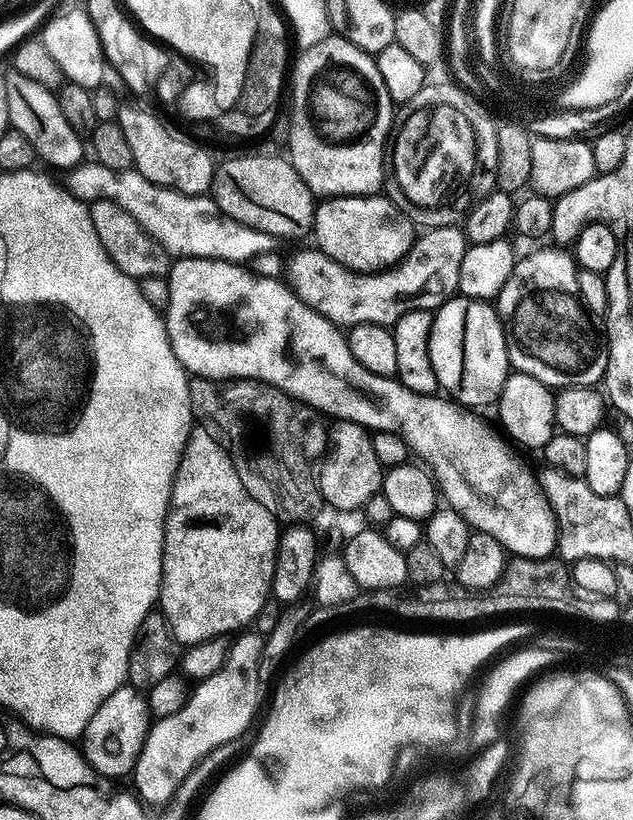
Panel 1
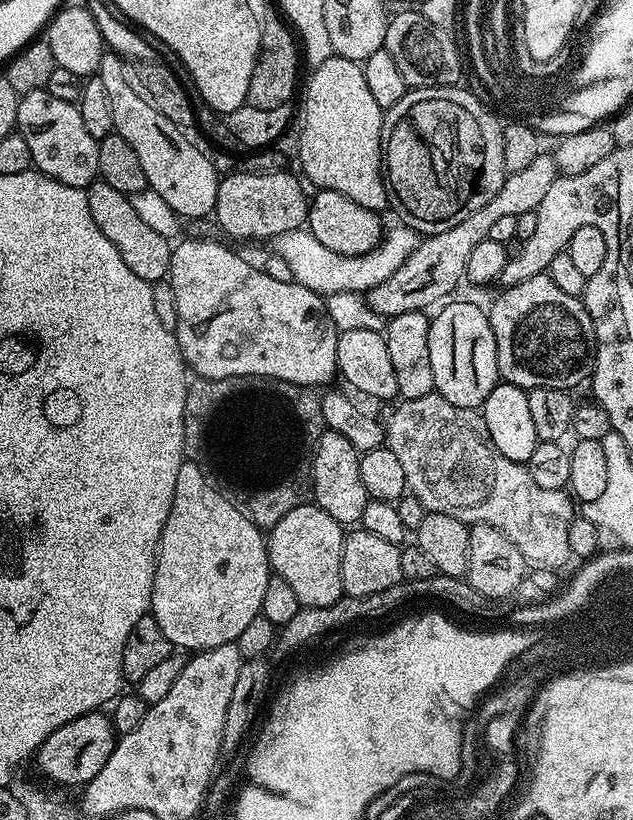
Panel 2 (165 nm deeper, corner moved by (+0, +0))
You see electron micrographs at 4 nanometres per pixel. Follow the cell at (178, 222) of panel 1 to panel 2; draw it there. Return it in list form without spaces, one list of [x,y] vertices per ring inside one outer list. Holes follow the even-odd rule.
[[[397,223],[395,227],[389,227],[381,236],[380,244],[366,254],[334,254],[334,250],[322,246],[322,242],[318,242],[318,238],[314,238],[314,234],[309,232],[307,227],[295,228],[275,237],[274,252],[293,270],[295,283],[314,290],[322,297],[327,298],[339,292],[366,294],[374,286],[386,282],[386,278],[390,278],[420,244],[421,237],[416,229],[401,223]]]

